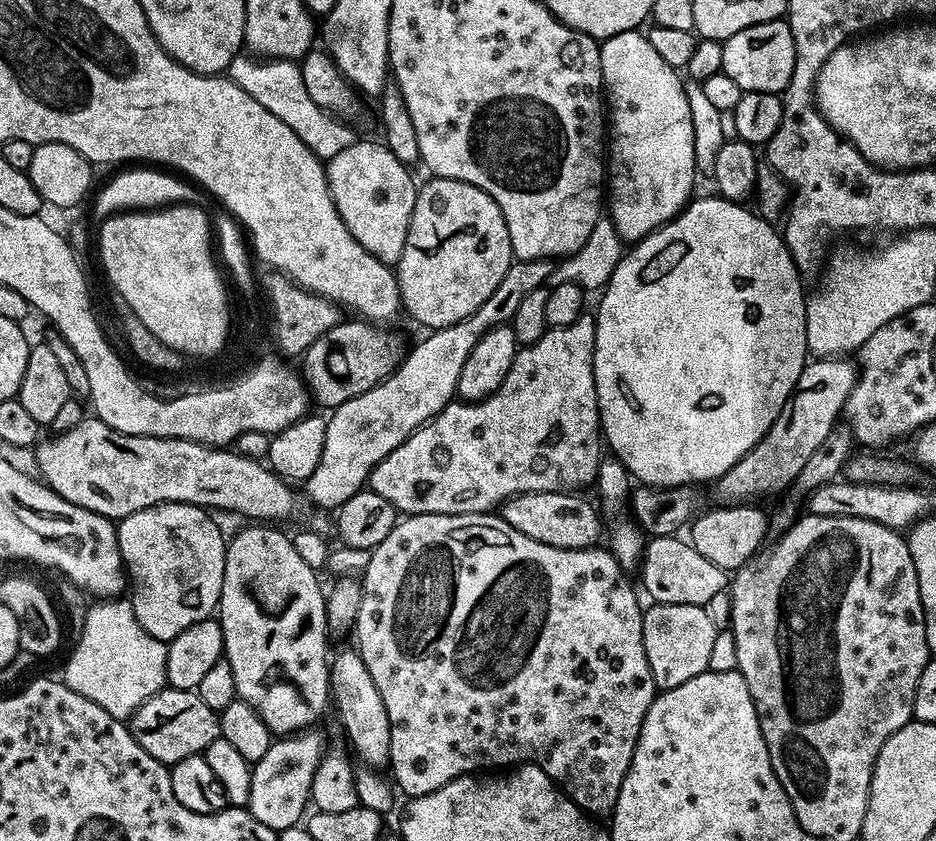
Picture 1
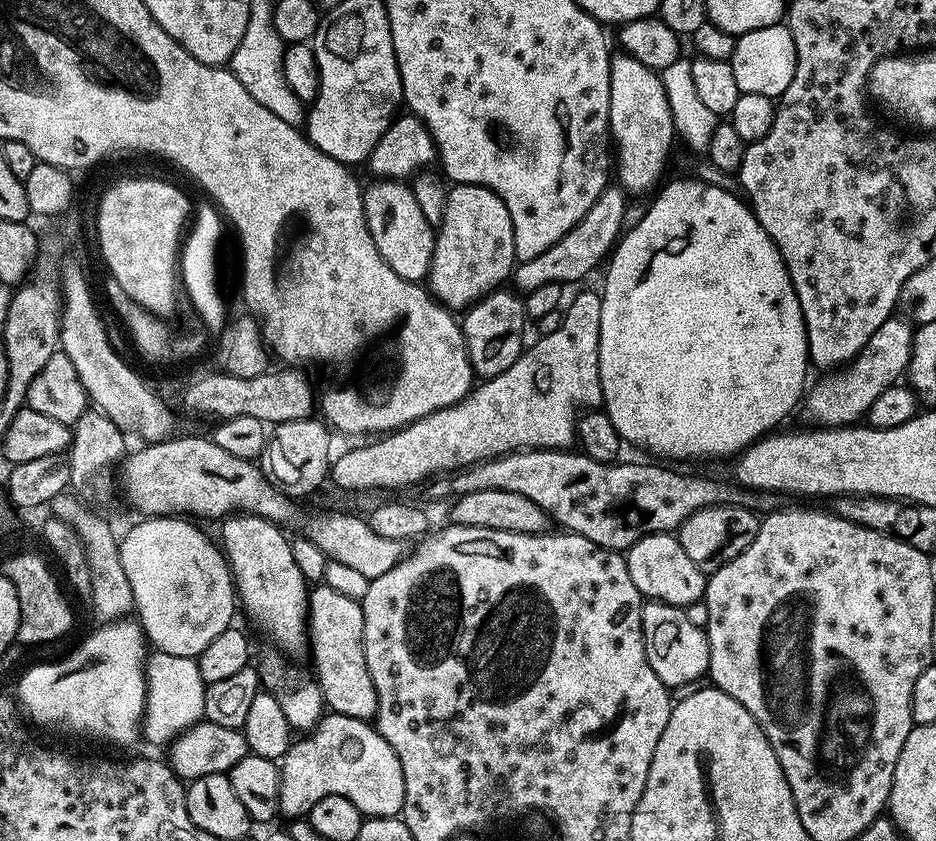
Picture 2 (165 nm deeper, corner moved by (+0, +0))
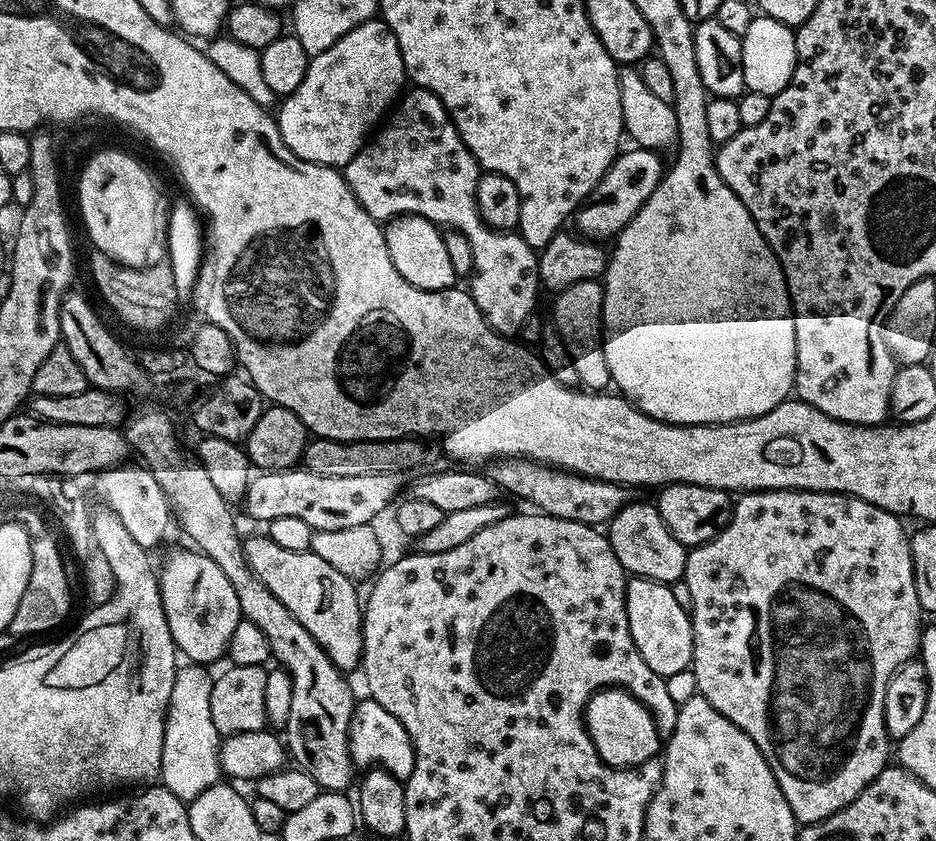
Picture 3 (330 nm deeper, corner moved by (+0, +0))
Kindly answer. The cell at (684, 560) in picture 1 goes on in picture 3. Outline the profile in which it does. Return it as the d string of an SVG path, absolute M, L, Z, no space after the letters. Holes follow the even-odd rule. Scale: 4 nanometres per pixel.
M625 503L607 525L606 535L625 573L645 580L657 580L659 584L669 586L675 585L675 580L676 583L683 581L689 549L680 544L674 534L670 534L655 503Z

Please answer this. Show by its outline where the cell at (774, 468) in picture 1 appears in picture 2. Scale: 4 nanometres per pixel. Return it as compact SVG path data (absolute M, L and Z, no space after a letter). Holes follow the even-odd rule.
M890 318L874 330L874 334L862 346L862 350L851 362L839 370L829 371L816 385L807 389L802 400L802 412L809 416L816 426L852 426L865 415L868 407L882 394L882 390L891 388L905 373L908 358L912 353L913 325L907 319Z

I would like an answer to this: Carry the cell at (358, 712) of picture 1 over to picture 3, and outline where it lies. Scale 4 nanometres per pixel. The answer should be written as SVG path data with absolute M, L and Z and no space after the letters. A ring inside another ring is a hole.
M266 534L252 536L243 541L244 554L250 570L256 577L306 626L306 630L322 646L322 650L345 674L359 669L364 655L362 627L362 596L356 593L354 580L339 573L325 559L312 551L286 550L276 545Z

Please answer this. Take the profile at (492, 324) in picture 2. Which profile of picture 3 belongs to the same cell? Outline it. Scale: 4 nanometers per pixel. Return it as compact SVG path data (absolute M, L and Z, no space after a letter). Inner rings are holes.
M409 87L399 97L379 131L358 154L354 154L351 162L344 165L342 175L348 183L348 189L354 198L358 198L370 218L387 222L395 216L424 216L441 229L460 232L468 239L470 250L474 250L474 266L470 277L474 306L482 310L482 318L486 318L488 325L497 334L509 338L517 335L515 332L527 322L528 315L536 308L536 295L542 292L537 249L531 248L520 237L519 231L492 228L482 218L476 201L476 184L482 175L481 166L474 154L470 154L466 142L462 142L446 106L442 106L436 95L425 88Z

